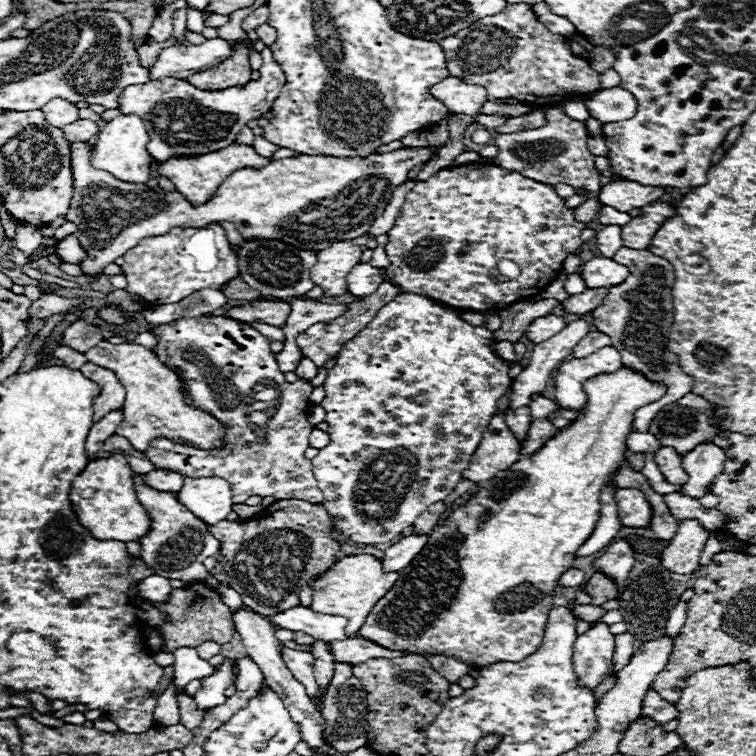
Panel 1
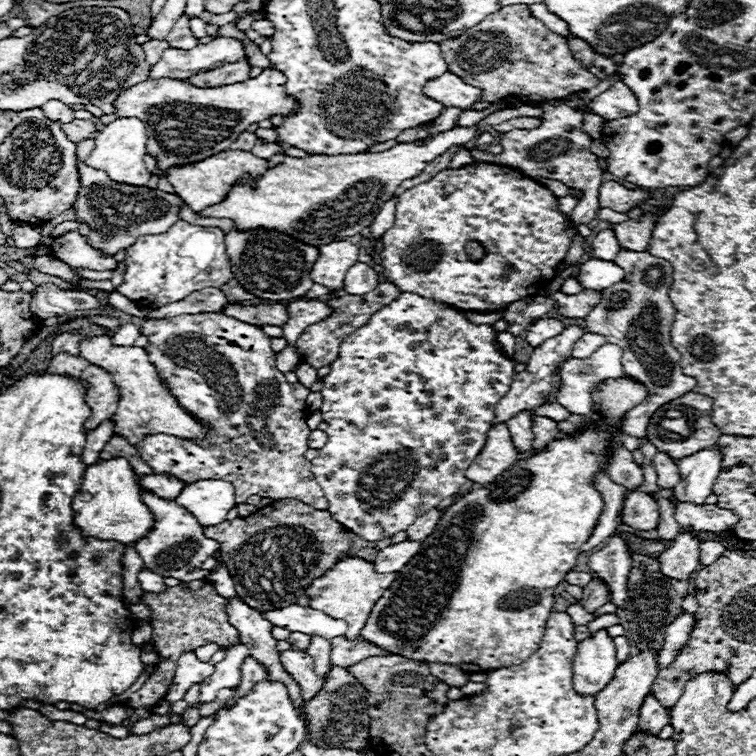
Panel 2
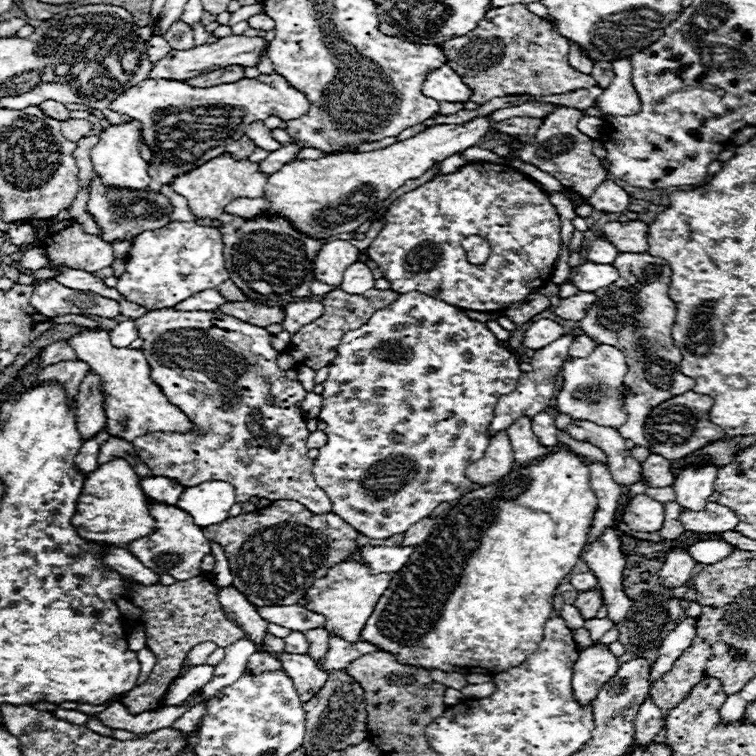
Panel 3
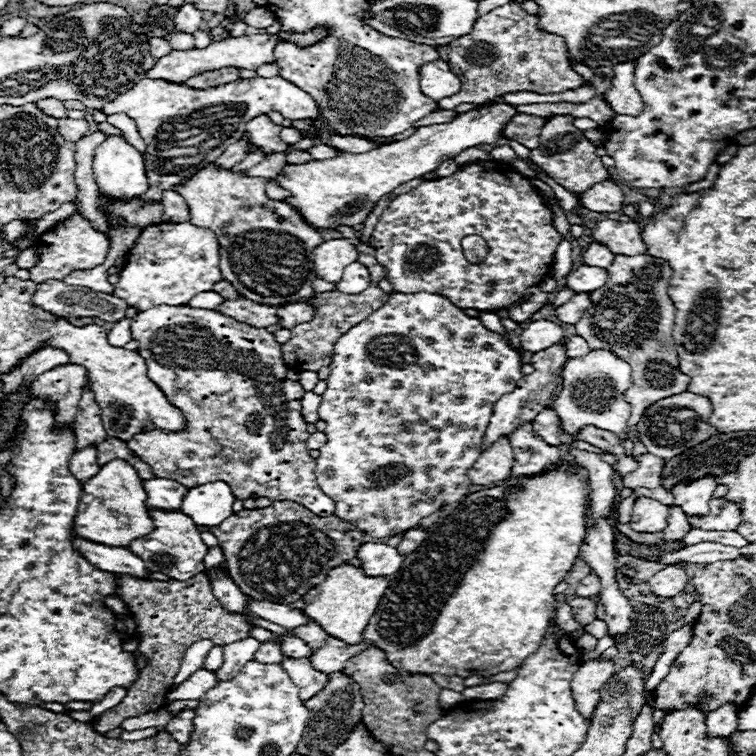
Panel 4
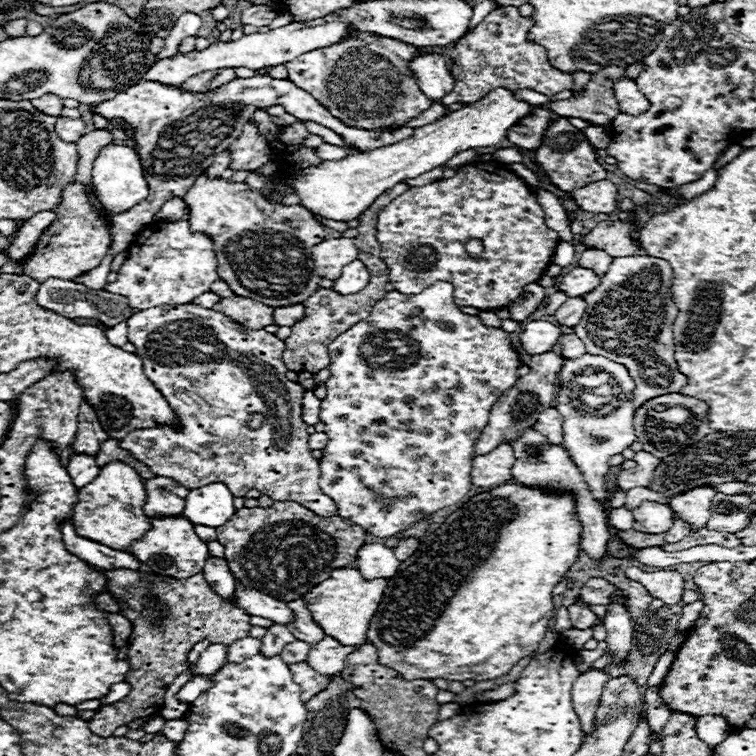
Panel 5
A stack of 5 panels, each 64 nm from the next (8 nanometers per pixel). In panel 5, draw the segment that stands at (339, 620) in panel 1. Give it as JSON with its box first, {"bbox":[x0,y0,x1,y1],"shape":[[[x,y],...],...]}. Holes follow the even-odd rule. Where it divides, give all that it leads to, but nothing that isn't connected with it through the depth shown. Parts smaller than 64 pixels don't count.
{"bbox":[236,578,292,624],"shape":[[[236,578],[236,602],[240,608],[248,610],[250,616],[262,616],[280,624],[288,624],[292,620],[292,612],[284,602],[260,594],[258,590],[248,590],[246,586],[242,586],[238,578]]]}

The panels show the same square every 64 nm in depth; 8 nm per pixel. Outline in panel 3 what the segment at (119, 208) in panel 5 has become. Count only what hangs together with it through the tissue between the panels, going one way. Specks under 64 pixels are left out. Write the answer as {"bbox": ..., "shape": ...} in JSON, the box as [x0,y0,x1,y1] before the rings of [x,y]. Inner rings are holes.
{"bbox":[92,120,150,190],"shape":[[[132,120],[130,124],[110,126],[100,134],[100,142],[92,148],[92,168],[100,176],[100,180],[114,188],[128,188],[128,190],[146,190],[150,184],[148,164],[140,158],[138,150],[140,140],[140,122]]]}

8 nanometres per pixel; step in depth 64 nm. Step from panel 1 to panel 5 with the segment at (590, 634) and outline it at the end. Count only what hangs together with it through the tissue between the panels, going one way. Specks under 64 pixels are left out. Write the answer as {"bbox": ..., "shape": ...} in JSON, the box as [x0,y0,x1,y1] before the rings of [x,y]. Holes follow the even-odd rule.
{"bbox":[572,670,608,736],"shape":[[[586,670],[572,684],[572,702],[576,714],[580,714],[584,736],[594,728],[594,714],[600,704],[600,694],[606,682],[608,676],[604,670]]]}

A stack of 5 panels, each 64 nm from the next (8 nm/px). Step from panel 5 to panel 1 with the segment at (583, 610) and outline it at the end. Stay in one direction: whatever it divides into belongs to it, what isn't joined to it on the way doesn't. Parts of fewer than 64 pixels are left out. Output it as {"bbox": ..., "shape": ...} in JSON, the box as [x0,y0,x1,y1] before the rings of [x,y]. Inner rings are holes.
{"bbox":[584,572,616,606],"shape":[[[594,572],[584,584],[584,592],[592,598],[592,606],[602,606],[606,600],[616,598],[616,584],[602,572]]]}

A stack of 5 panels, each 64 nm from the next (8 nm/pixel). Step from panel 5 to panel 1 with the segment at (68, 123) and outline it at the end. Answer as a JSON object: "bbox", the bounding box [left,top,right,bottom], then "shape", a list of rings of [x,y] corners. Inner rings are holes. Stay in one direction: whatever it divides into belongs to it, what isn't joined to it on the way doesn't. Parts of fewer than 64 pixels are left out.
{"bbox":[62,120,98,142],"shape":[[[78,120],[62,128],[68,142],[88,142],[94,134],[98,134],[98,124],[92,120]]]}

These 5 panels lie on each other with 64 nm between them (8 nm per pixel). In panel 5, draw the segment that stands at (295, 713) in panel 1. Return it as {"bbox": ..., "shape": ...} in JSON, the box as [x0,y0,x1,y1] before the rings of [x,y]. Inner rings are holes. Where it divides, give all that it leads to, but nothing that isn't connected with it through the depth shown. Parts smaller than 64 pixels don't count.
{"bbox":[204,554,236,602],"shape":[[[208,554],[204,562],[204,576],[208,578],[208,584],[226,600],[236,602],[234,598],[234,576],[228,568],[228,562],[224,558],[216,558]]]}

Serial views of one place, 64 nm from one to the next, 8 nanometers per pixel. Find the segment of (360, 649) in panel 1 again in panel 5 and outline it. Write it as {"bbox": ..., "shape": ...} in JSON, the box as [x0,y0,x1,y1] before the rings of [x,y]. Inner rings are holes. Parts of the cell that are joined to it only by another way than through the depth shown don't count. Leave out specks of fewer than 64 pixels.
{"bbox":[306,636,356,676],"shape":[[[324,636],[316,646],[312,646],[306,662],[324,676],[336,676],[344,670],[344,660],[352,650],[356,650],[356,646],[340,646],[334,638]]]}

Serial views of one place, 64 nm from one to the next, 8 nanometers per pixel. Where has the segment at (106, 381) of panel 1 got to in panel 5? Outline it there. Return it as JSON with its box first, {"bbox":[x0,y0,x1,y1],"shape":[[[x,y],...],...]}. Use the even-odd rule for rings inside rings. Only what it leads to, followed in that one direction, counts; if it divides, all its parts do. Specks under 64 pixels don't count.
{"bbox":[72,400,108,456],"shape":[[[82,400],[80,414],[78,414],[78,436],[72,444],[76,454],[92,454],[96,456],[100,450],[100,444],[108,440],[108,434],[102,430],[96,412]]]}

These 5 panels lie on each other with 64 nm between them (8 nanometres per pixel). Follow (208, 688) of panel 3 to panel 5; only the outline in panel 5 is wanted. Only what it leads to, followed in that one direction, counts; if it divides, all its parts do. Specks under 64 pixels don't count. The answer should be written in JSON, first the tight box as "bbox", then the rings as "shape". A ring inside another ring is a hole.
{"bbox":[228,636,260,662],"shape":[[[246,636],[228,646],[228,662],[242,662],[260,652],[260,640]]]}

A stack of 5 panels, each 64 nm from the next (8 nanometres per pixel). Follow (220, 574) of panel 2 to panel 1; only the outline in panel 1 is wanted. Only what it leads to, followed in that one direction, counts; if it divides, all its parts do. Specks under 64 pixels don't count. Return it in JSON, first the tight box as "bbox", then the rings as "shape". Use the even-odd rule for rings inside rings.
{"bbox":[216,582,242,612],"shape":[[[220,582],[220,586],[216,588],[216,592],[218,592],[218,594],[220,594],[220,598],[224,600],[224,604],[226,604],[226,606],[230,606],[230,610],[232,610],[232,612],[234,612],[238,606],[242,606],[240,594],[238,594],[232,586],[228,586],[228,584]]]}

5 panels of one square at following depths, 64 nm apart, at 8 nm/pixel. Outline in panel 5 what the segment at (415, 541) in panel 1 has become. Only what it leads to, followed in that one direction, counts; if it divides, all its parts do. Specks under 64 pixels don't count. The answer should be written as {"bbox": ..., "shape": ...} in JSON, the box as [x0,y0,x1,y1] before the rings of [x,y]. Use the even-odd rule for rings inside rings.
{"bbox":[356,544,398,580],"shape":[[[364,544],[356,556],[356,568],[364,576],[364,580],[376,578],[392,578],[398,568],[398,560],[394,550],[384,544]]]}

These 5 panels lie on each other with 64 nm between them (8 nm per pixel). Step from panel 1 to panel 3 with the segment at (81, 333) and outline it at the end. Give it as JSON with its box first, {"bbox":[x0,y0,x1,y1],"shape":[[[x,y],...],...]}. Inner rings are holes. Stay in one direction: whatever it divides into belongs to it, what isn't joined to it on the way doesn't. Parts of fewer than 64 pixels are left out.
{"bbox":[38,342,76,370],"shape":[[[54,342],[50,346],[46,346],[38,358],[38,366],[44,370],[44,366],[52,366],[56,362],[62,362],[62,360],[76,360],[76,354],[74,350],[64,342]]]}

